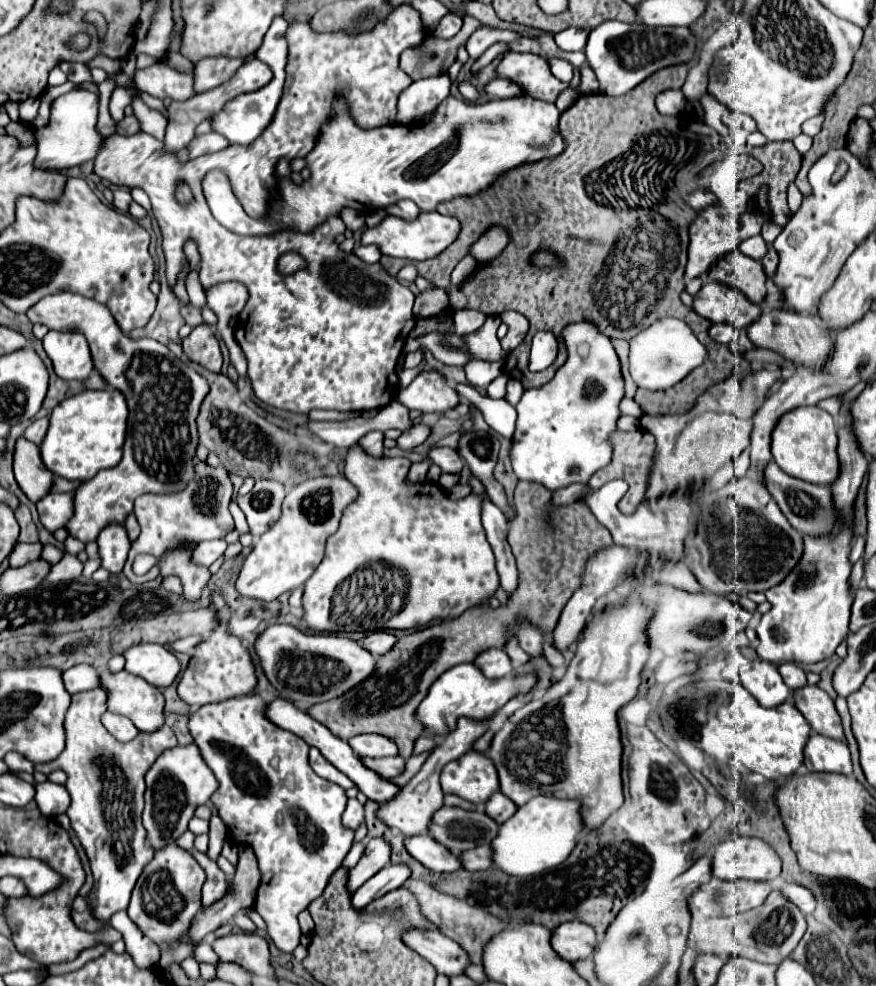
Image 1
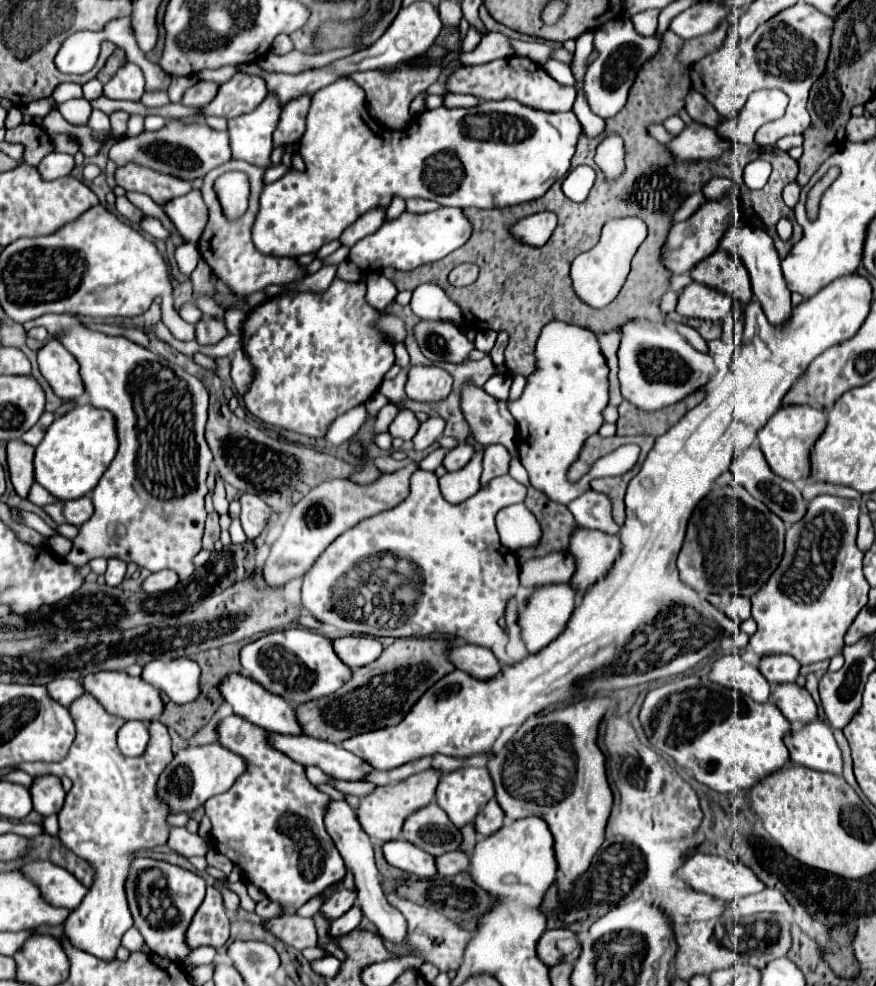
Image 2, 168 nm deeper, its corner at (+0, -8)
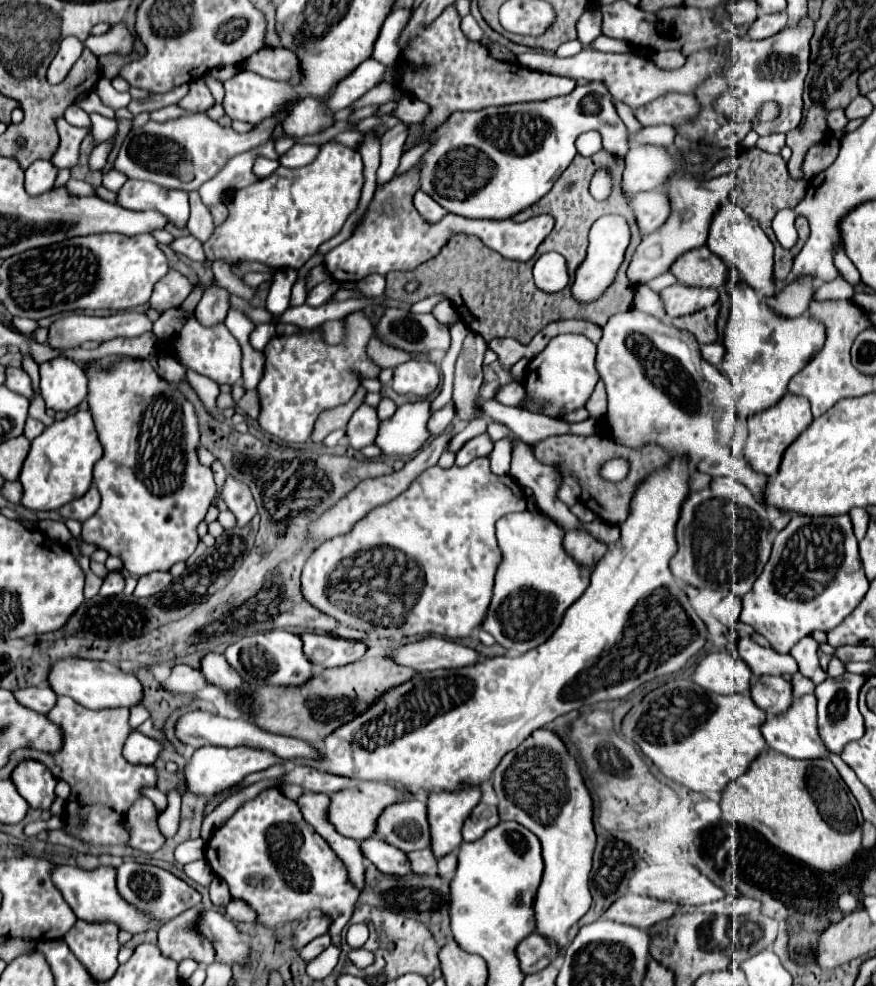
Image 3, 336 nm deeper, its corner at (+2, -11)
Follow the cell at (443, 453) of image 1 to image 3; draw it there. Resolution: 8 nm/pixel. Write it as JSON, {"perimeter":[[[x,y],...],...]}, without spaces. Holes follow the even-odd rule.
{"perimeter":[[[489,435],[473,437],[471,441],[467,441],[467,443],[457,451],[455,465],[457,465],[457,467],[465,467],[465,465],[469,465],[475,457],[485,457],[485,455],[489,455],[491,449],[493,449],[493,443],[491,443]]]}

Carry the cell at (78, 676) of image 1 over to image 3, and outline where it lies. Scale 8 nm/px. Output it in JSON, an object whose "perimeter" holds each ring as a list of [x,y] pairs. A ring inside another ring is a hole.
{"perimeter":[[[29,687],[29,689],[21,689],[15,693],[17,701],[25,707],[31,707],[37,713],[45,713],[49,709],[53,709],[53,703],[57,701],[57,695],[51,687]]]}

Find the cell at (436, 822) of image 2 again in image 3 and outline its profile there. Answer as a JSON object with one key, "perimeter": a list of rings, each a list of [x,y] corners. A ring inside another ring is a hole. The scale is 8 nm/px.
{"perimeter":[[[409,799],[405,803],[395,803],[387,807],[381,821],[377,821],[375,837],[399,847],[405,853],[429,849],[431,833],[427,821],[427,803]]]}

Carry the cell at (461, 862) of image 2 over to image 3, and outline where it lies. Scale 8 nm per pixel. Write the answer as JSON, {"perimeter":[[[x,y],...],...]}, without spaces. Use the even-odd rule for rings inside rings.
{"perimeter":[[[425,849],[425,851],[415,851],[409,855],[411,863],[413,863],[413,873],[417,875],[425,875],[427,871],[435,869],[437,867],[437,857],[433,855],[431,849]]]}

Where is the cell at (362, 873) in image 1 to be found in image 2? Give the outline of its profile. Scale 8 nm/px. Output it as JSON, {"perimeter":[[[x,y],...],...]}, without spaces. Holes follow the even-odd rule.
{"perimeter":[[[339,888],[337,892],[333,892],[333,894],[325,900],[325,904],[321,904],[319,914],[321,914],[325,920],[333,922],[335,918],[343,916],[343,914],[353,906],[355,896],[357,896],[355,892],[349,892],[349,890],[345,890],[345,888]]]}

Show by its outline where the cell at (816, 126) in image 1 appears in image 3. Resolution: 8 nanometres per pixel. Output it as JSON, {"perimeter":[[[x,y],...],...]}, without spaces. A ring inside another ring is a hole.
{"perimeter":[[[775,133],[775,135],[769,135],[769,137],[759,137],[755,147],[763,149],[767,153],[781,153],[781,149],[785,147],[785,135],[783,133]]]}

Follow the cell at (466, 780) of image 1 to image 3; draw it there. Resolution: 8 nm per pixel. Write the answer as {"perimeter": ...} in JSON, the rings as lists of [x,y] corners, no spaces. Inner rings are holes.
{"perimeter":[[[461,785],[459,791],[429,793],[429,825],[433,835],[433,853],[443,857],[461,845],[461,829],[475,805],[481,801],[479,785]]]}

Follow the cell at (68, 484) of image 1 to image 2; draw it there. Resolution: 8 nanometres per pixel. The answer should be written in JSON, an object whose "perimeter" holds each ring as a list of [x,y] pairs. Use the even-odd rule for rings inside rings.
{"perimeter":[[[33,484],[33,486],[31,486],[31,490],[29,490],[29,494],[27,494],[27,500],[33,502],[33,504],[37,504],[37,506],[45,506],[45,504],[55,502],[55,498],[53,498],[45,488],[41,488],[39,484]]]}

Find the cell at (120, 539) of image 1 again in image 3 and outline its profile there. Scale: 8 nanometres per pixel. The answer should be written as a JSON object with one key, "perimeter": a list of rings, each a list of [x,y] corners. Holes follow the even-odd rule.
{"perimeter":[[[109,571],[103,579],[103,585],[101,585],[101,595],[103,597],[109,597],[109,595],[119,595],[125,587],[125,579],[121,575],[121,571]]]}

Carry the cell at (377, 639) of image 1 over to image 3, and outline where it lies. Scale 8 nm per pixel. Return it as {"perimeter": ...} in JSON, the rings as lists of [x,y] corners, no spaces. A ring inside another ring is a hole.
{"perimeter":[[[303,633],[301,639],[305,655],[317,669],[343,667],[347,663],[355,663],[367,653],[367,645],[363,641],[349,641],[333,635],[313,633]]]}

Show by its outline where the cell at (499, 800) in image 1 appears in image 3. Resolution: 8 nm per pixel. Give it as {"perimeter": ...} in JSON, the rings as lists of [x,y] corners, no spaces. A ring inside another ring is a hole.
{"perimeter":[[[479,803],[473,813],[469,815],[469,819],[463,825],[463,841],[477,841],[485,835],[485,831],[489,831],[491,827],[495,827],[499,823],[499,813],[495,805],[487,805],[487,803]]]}

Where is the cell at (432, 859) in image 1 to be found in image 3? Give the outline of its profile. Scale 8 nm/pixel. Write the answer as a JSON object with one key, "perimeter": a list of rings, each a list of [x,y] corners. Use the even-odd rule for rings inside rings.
{"perimeter":[[[371,837],[371,839],[361,841],[361,851],[381,873],[389,873],[397,877],[411,873],[411,863],[409,863],[407,853],[403,853],[397,847],[391,847],[383,839]]]}

